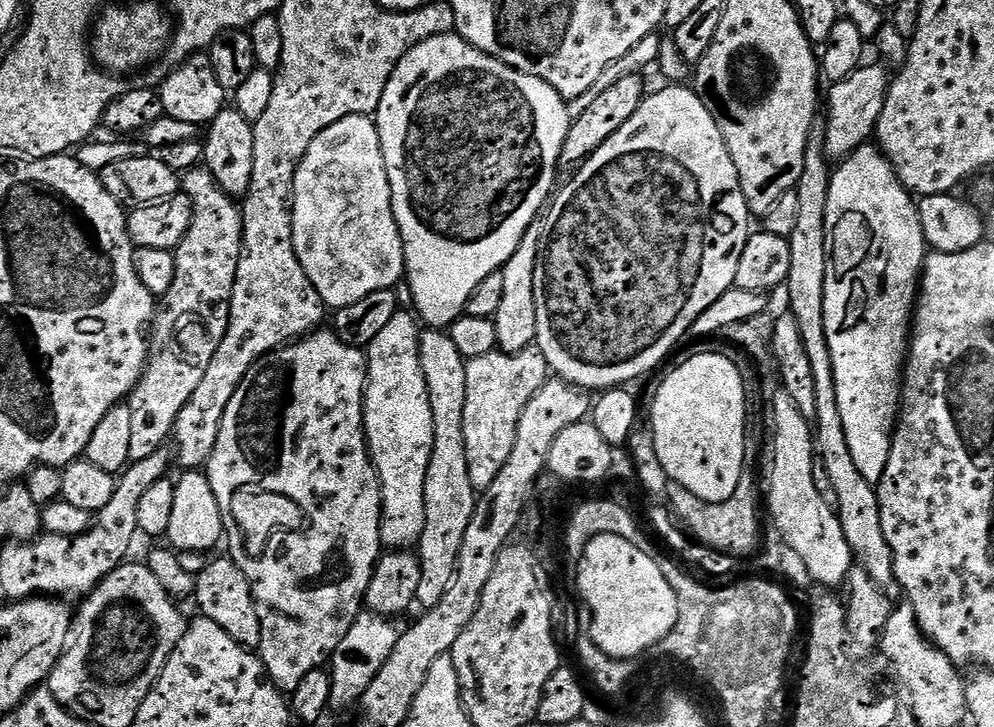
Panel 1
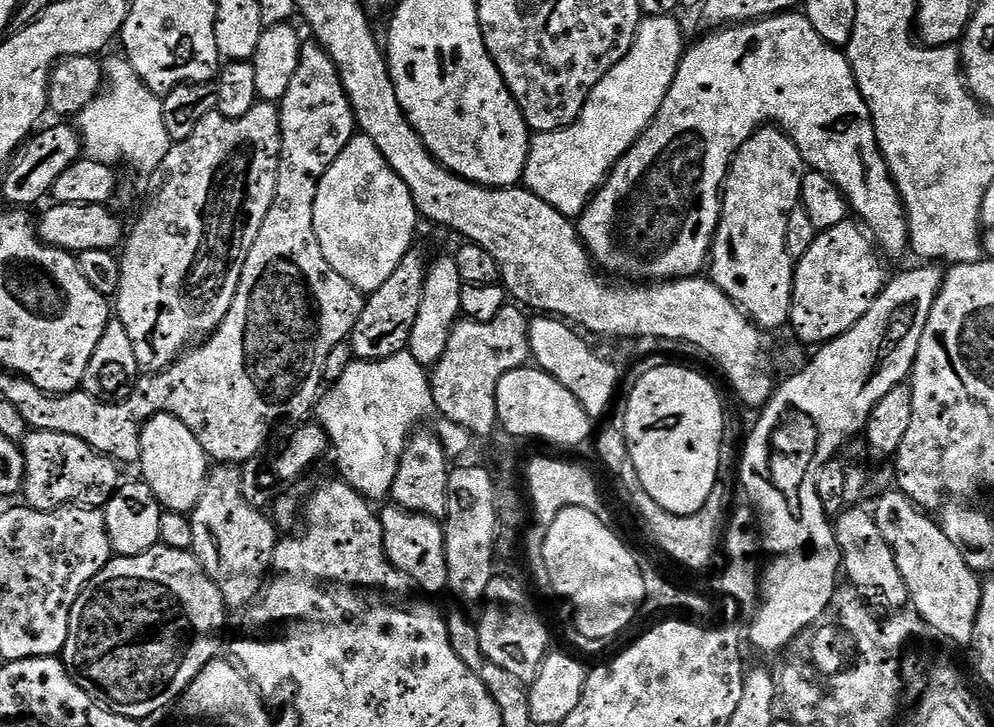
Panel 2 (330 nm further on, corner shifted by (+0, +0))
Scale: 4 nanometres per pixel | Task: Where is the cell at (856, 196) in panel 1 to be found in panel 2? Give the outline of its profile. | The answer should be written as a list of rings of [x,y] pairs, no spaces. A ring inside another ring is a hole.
[[[789,10],[778,16],[770,16],[767,20],[754,20],[750,24],[721,27],[719,30],[713,31],[716,32],[713,36],[698,41],[693,48],[691,45],[681,56],[674,82],[670,86],[658,114],[652,119],[652,124],[641,134],[634,147],[613,166],[612,173],[601,184],[600,189],[596,191],[595,196],[579,217],[580,239],[583,240],[585,248],[588,249],[588,255],[592,257],[592,263],[596,265],[597,269],[603,270],[605,273],[613,272],[616,275],[613,277],[624,282],[667,282],[695,277],[699,273],[696,271],[703,264],[705,267],[709,263],[712,254],[712,243],[720,225],[722,189],[724,181],[728,179],[728,168],[732,164],[732,158],[756,131],[767,124],[781,128],[788,134],[788,137],[800,147],[805,165],[811,171],[820,172],[834,181],[840,193],[847,200],[849,209],[858,217],[859,223],[871,233],[885,257],[900,256],[904,251],[906,253],[909,251],[908,211],[904,209],[904,200],[900,197],[900,192],[896,189],[896,183],[892,181],[892,175],[886,166],[884,156],[880,153],[880,147],[874,134],[872,115],[858,90],[858,82],[852,73],[852,62],[837,45],[827,44],[817,34],[814,26],[808,21],[807,15],[795,16],[796,14],[795,11]]]

